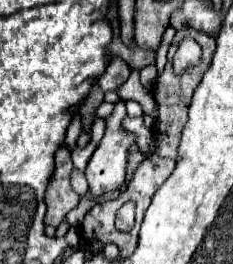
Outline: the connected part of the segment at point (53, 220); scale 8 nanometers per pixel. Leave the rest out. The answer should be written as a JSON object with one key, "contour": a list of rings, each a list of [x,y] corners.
{"contour":[[[60,148],[56,152],[56,172],[54,172],[54,178],[48,186],[48,192],[46,192],[46,218],[44,222],[48,226],[58,226],[62,222],[62,218],[78,206],[80,202],[80,194],[74,192],[74,188],[70,186],[70,174],[74,170],[72,166],[72,160],[70,160],[70,152],[68,148]]]}

